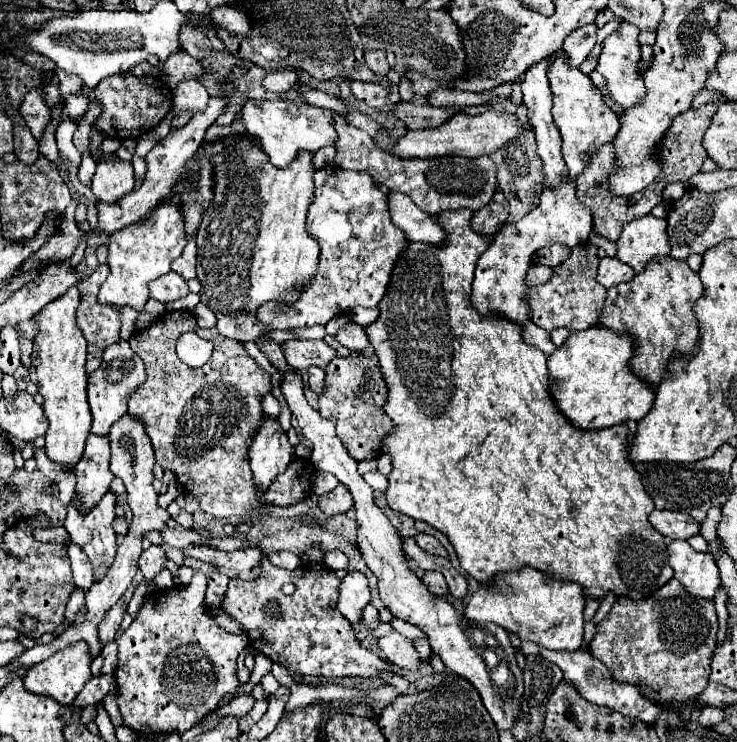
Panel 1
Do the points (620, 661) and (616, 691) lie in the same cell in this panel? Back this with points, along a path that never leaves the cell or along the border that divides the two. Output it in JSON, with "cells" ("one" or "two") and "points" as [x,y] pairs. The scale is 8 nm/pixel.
{"cells":"two","points":[[608,673],[620,682],[634,684],[648,700],[662,706]]}

